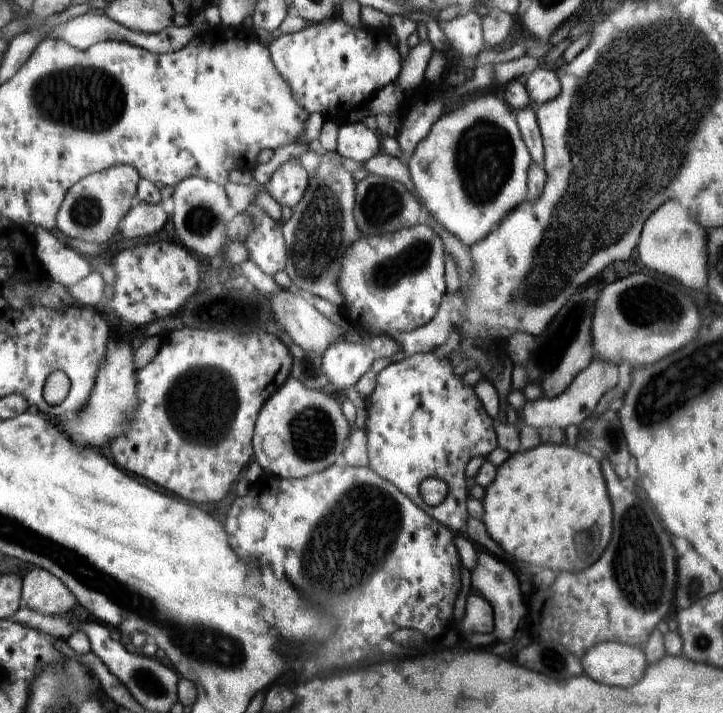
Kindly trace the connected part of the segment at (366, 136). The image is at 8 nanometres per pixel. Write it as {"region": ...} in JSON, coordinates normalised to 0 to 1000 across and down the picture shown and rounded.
{"region":[[[474,170],[467,180],[465,212],[487,233],[506,230],[528,212],[517,182],[513,173]]]}

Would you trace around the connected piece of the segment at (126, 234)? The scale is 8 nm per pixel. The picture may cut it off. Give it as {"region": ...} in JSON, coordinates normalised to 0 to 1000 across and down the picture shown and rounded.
{"region":[[[191,285],[173,304],[165,331],[177,337],[205,334],[221,325],[231,314],[232,303],[220,286]]]}

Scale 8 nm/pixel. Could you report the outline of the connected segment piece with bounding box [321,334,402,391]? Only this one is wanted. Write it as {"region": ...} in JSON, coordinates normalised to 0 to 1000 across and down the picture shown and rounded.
{"region":[[[526,468],[510,480],[465,477],[447,495],[444,516],[455,536],[479,548],[494,539],[520,504],[541,505],[555,498],[555,485],[538,470]]]}

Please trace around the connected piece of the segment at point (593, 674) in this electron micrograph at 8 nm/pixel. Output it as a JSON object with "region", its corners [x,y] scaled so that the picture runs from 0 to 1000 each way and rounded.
{"region":[[[855,900],[824,903],[805,920],[802,928],[808,945],[813,945],[819,954],[827,951],[827,957],[833,959],[863,965],[880,959],[896,931],[885,909]]]}

